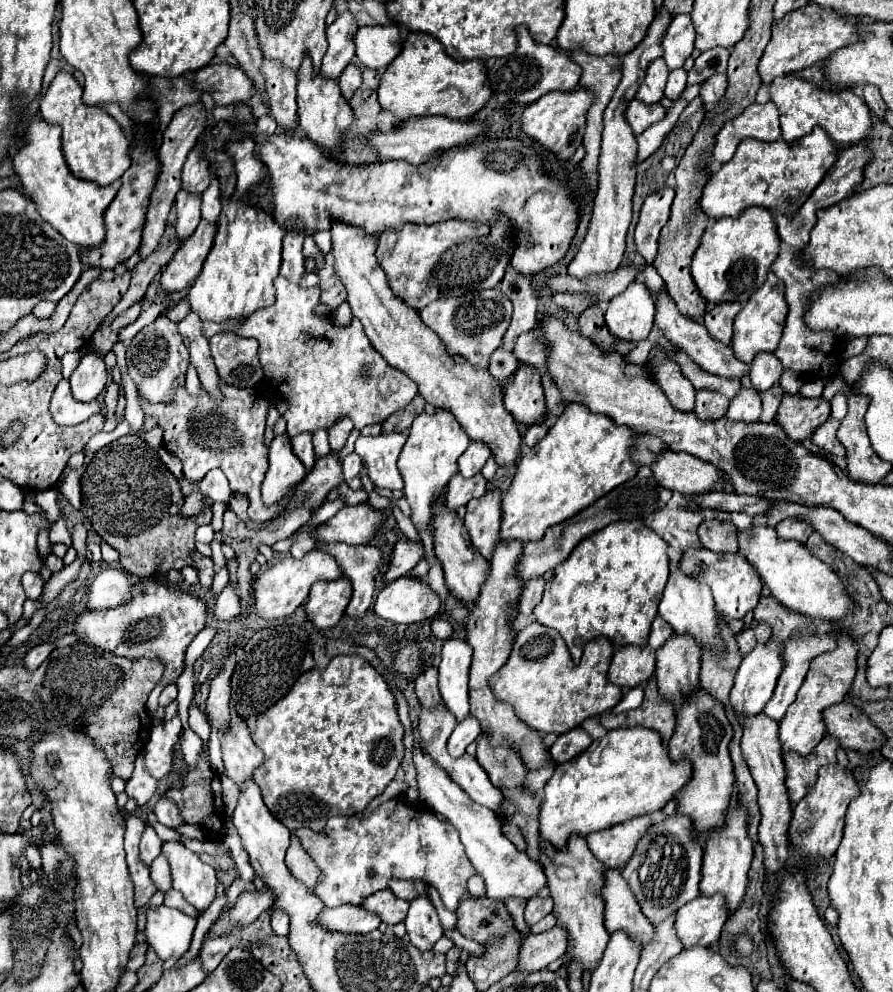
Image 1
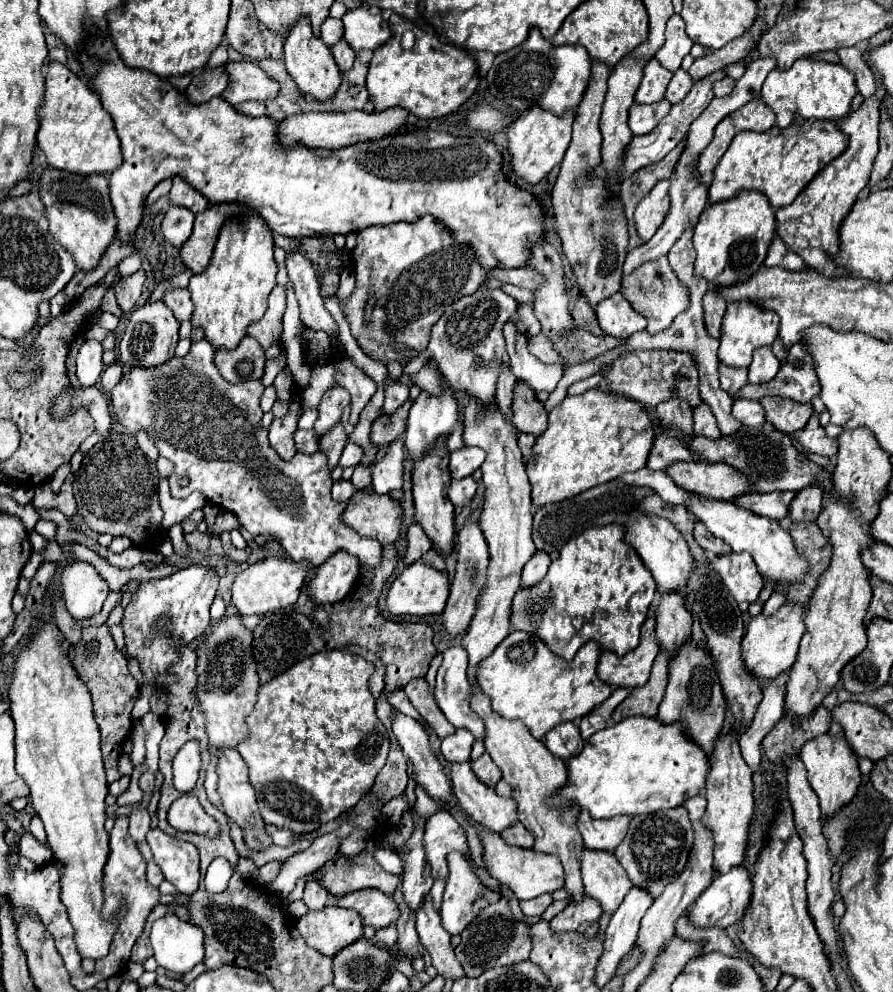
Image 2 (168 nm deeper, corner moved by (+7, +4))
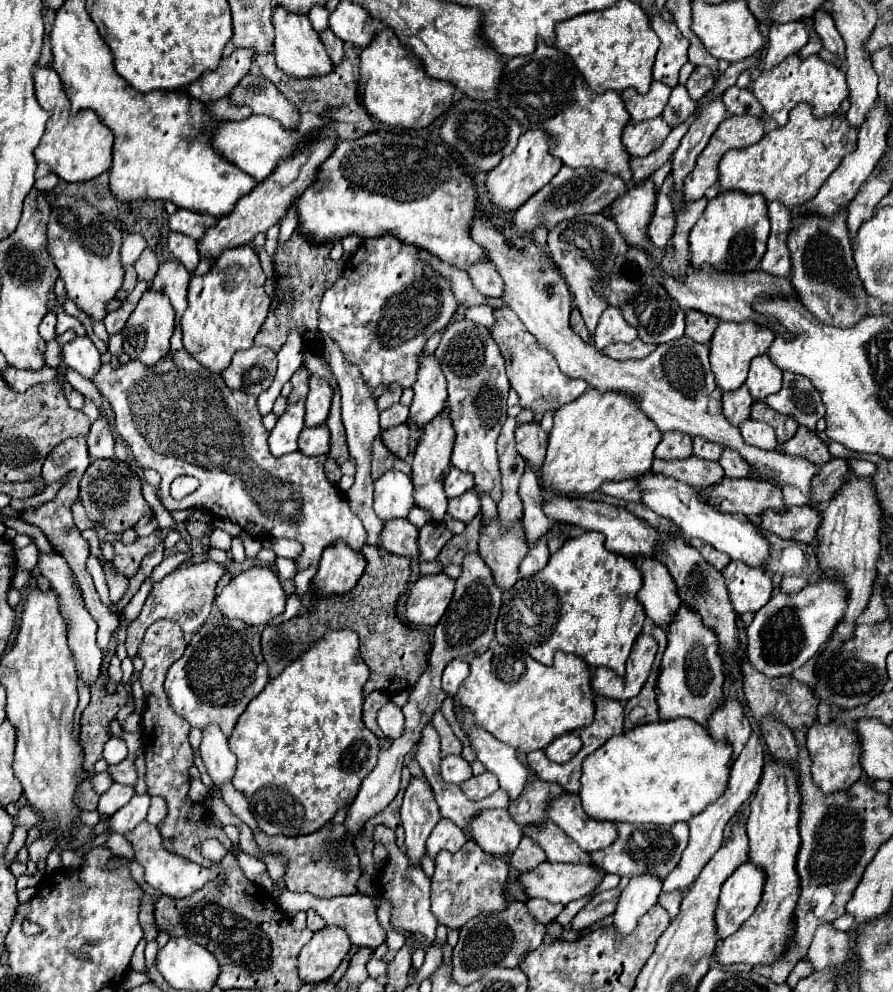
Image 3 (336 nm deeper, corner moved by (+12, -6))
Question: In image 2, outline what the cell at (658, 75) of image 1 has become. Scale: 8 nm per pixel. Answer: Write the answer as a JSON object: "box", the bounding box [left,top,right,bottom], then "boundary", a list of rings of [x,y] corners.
{"box":[635,58,673,104],"boundary":[[[657,58],[647,62],[641,86],[639,86],[637,94],[635,94],[635,102],[639,102],[639,104],[659,102],[663,98],[663,94],[665,94],[665,88],[669,84],[671,76],[673,74],[667,68],[663,68]]]}

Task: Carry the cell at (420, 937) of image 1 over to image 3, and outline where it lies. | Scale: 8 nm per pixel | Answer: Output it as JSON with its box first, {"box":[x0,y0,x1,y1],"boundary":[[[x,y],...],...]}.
{"box":[400,778,442,864],"boundary":[[[424,778],[410,780],[410,786],[404,794],[400,816],[406,832],[406,856],[412,864],[420,864],[420,858],[426,850],[426,840],[432,828],[442,818],[438,804],[434,800],[434,792]]]}

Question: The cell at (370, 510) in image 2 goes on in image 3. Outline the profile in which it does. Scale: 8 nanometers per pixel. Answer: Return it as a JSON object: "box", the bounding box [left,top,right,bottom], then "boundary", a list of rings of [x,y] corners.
{"box":[382,520,418,556],"boundary":[[[390,520],[382,530],[382,548],[396,556],[418,556],[418,528],[408,520]]]}

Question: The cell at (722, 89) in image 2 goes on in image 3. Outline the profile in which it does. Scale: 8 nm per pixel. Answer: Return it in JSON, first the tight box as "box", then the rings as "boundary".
{"box":[722,86,766,118],"boundary":[[[730,86],[722,94],[722,100],[724,100],[726,110],[730,114],[752,114],[752,116],[760,116],[760,118],[766,116],[762,104],[756,100],[756,96],[750,90],[744,90],[744,88],[738,88],[738,86]]]}

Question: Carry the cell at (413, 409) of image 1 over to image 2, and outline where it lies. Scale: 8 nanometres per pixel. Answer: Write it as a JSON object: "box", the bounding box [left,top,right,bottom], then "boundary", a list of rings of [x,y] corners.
{"box":[371,400,411,446],"boundary":[[[407,400],[401,408],[397,408],[393,414],[381,414],[371,428],[371,442],[377,446],[385,446],[393,440],[397,440],[407,426],[407,412],[411,408],[411,400]]]}

